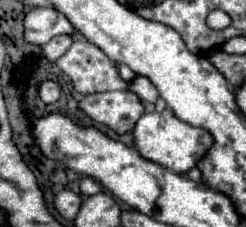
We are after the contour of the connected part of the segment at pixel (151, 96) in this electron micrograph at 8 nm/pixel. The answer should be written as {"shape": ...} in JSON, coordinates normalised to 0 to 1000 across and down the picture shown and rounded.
{"shape":[[[549,339],[533,366],[524,366],[524,392],[549,401],[581,445],[606,445],[606,454],[630,454],[646,410],[638,410],[638,383],[598,348],[598,339]]]}

